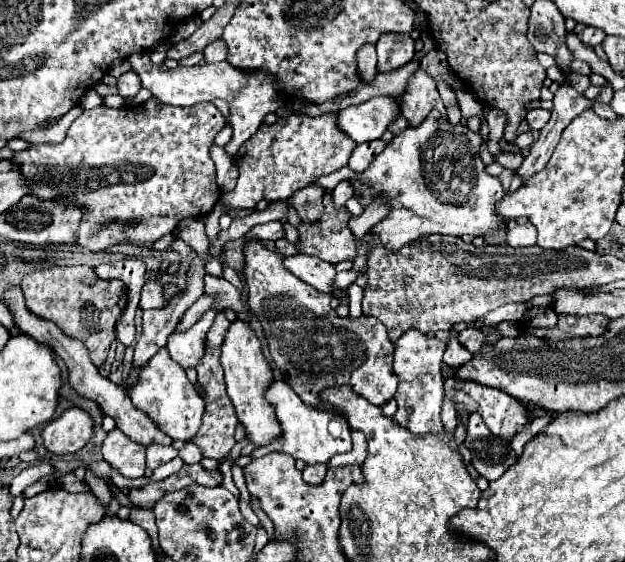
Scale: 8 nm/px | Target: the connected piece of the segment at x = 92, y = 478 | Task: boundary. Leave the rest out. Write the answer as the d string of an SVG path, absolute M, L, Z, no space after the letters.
M86 469L85 481L90 486L93 494L98 498L99 502L104 505L106 515L113 515L109 511L109 503L112 498L112 493L106 483L97 476L90 469Z

